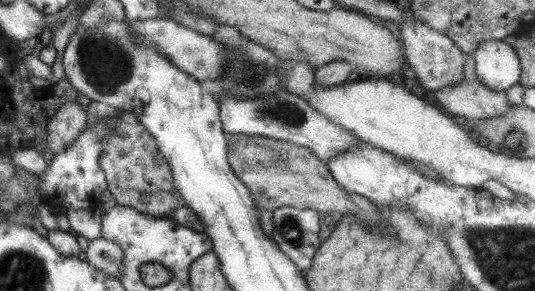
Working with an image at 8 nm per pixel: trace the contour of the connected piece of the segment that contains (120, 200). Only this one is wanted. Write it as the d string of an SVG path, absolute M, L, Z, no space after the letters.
M117 116L108 127L108 137L104 137L104 147L100 149L98 159L106 190L117 205L128 206L152 218L172 219L173 211L184 206L184 201L172 185L168 163L158 152L157 144L138 122L126 123Z

